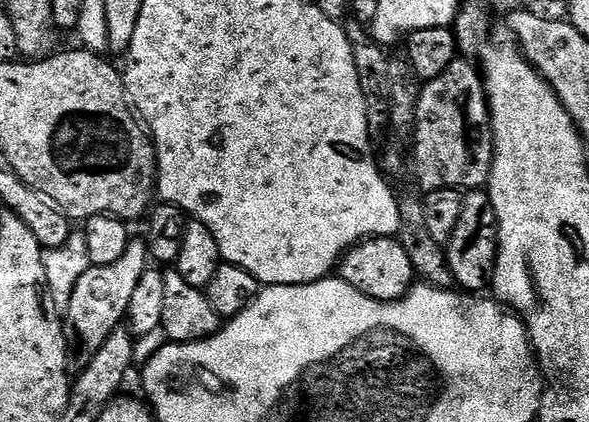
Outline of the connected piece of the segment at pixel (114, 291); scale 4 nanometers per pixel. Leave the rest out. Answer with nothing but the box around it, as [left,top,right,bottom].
[65,240,149,376]

